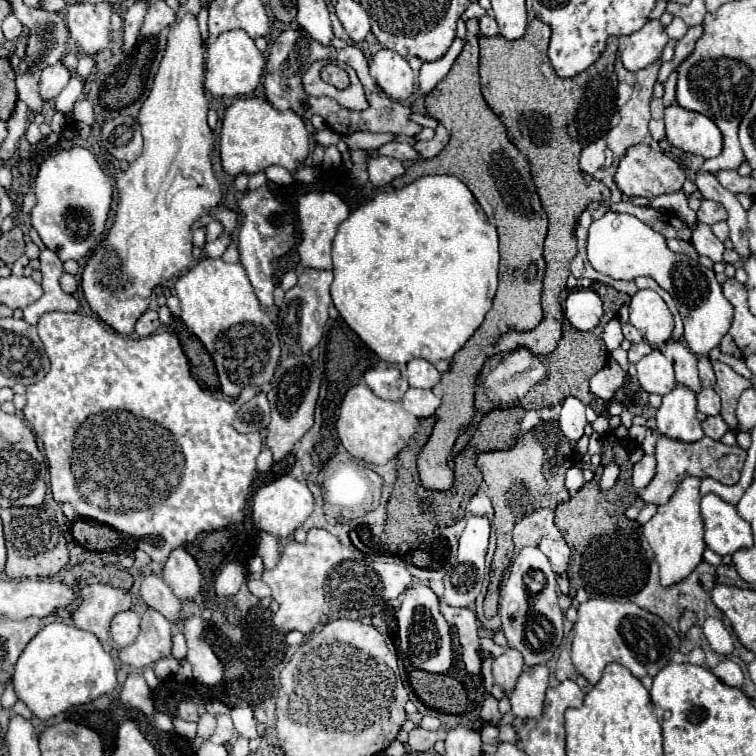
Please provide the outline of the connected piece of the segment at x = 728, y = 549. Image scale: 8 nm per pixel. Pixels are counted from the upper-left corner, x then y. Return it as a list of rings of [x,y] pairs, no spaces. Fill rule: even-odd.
[[[717,494],[703,496],[701,516],[705,526],[705,544],[719,556],[753,546],[751,526],[737,514],[735,506],[717,498]]]

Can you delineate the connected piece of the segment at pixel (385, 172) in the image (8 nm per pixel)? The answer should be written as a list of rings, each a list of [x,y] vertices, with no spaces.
[[[377,156],[377,158],[369,160],[369,180],[379,188],[387,186],[393,178],[401,176],[403,172],[405,172],[405,168],[397,158]]]

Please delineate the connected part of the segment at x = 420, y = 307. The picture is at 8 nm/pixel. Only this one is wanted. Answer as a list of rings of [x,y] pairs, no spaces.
[[[427,175],[417,178],[415,182],[407,184],[405,188],[391,190],[391,192],[379,192],[371,202],[359,206],[355,212],[349,214],[345,222],[341,222],[335,242],[333,242],[333,284],[331,284],[331,298],[335,308],[339,310],[341,318],[349,324],[349,328],[385,362],[385,367],[399,368],[401,376],[407,380],[407,386],[413,388],[433,388],[441,374],[433,366],[437,360],[451,360],[453,354],[473,336],[473,332],[481,326],[487,310],[491,308],[498,288],[499,273],[499,238],[496,227],[489,222],[479,202],[473,198],[471,190],[455,176]]]

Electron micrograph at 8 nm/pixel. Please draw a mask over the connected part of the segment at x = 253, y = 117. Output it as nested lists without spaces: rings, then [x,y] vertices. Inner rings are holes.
[[[239,98],[235,100],[225,116],[223,116],[223,130],[221,130],[221,164],[223,170],[231,176],[237,174],[257,174],[267,166],[275,164],[289,172],[295,172],[303,166],[309,154],[309,134],[303,120],[293,112],[275,110],[263,98]]]

